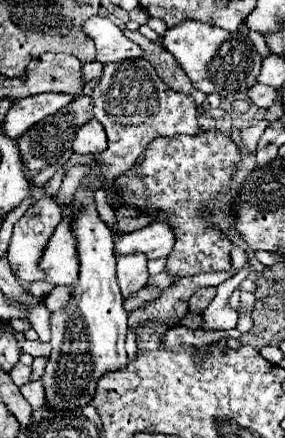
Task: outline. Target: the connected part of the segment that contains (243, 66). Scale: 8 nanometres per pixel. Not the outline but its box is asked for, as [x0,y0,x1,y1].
[162,21,262,97]

